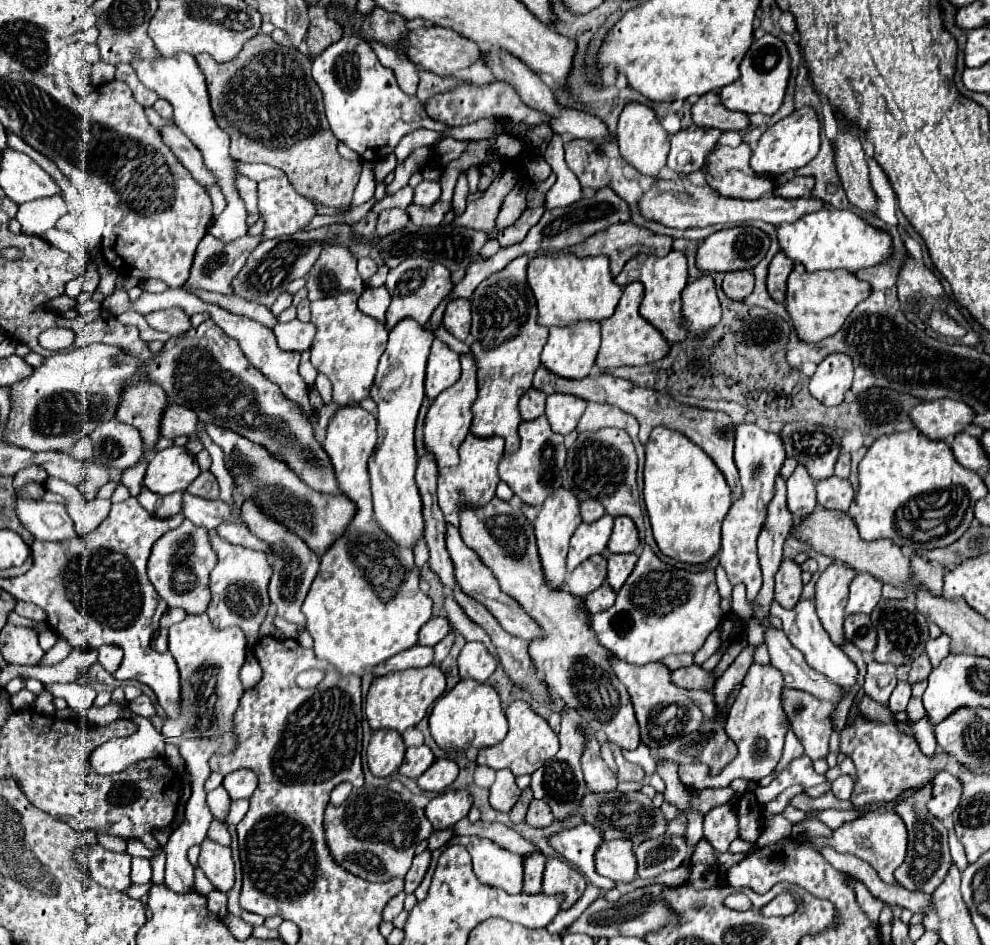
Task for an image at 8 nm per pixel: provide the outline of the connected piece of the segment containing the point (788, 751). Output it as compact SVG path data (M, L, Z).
M788 728L788 734L786 734L786 746L784 746L784 756L782 756L780 764L778 764L778 772L782 772L794 758L798 758L798 756L802 756L802 754L804 754L802 744L796 740L792 728Z

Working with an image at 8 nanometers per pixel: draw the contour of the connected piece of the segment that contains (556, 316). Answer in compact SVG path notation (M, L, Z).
M606 256L532 258L528 266L528 284L538 302L538 324L546 328L574 326L582 320L600 322L610 318L622 296L622 288L614 284L610 276L610 262Z

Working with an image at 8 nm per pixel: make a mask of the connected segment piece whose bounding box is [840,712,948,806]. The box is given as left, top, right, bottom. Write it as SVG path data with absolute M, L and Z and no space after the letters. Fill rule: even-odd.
M860 712L850 726L840 732L840 752L852 758L858 770L858 782L854 786L850 802L854 806L864 806L874 800L894 800L900 792L918 786L930 776L944 770L948 754L938 752L934 758L926 758L918 748L916 740L894 724L884 724L878 720L866 720Z

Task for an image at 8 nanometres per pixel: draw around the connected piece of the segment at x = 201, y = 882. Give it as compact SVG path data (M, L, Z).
M196 868L196 892L206 896L206 894L210 894L210 890L214 890L214 884L202 874L200 868Z

